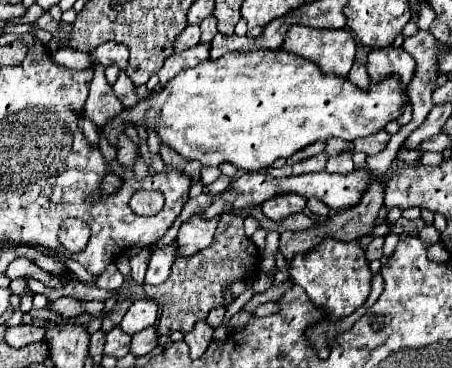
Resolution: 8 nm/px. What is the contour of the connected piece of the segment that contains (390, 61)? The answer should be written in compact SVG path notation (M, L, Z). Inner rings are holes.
M375 48L369 52L367 58L367 72L371 82L381 82L389 76L397 76L403 86L407 86L415 72L415 60L403 48Z

